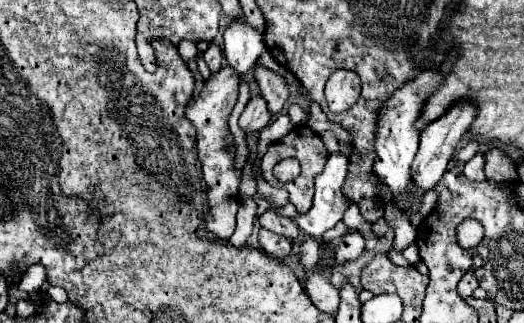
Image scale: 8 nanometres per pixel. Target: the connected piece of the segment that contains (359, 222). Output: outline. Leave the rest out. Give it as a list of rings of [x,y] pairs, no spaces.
[[[351,202],[347,207],[347,211],[343,215],[343,222],[345,225],[355,231],[361,232],[366,240],[365,250],[371,250],[377,244],[379,237],[375,236],[372,232],[372,224],[367,222],[361,213],[359,212],[358,206]]]

